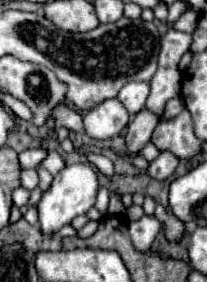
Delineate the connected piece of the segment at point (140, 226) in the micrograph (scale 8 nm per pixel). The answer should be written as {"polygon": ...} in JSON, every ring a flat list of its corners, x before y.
{"polygon":[[145,215,143,219,129,223,131,241,133,241,135,249,141,251,141,253,145,253,145,251,151,249,153,239,155,239,155,235,157,235,159,231,161,231,161,225,159,225,159,221,157,221,155,217,147,217,147,215]]}

